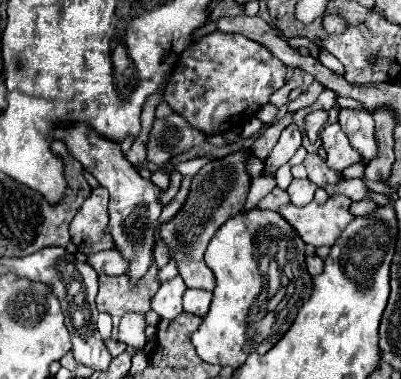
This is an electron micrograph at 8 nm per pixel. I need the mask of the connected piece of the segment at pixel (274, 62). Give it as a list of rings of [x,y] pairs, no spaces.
[[[215,30],[181,54],[163,98],[173,112],[183,114],[193,128],[213,136],[241,128],[241,122],[255,116],[257,110],[269,102],[269,96],[285,86],[285,76],[287,66],[265,46],[243,34]]]

